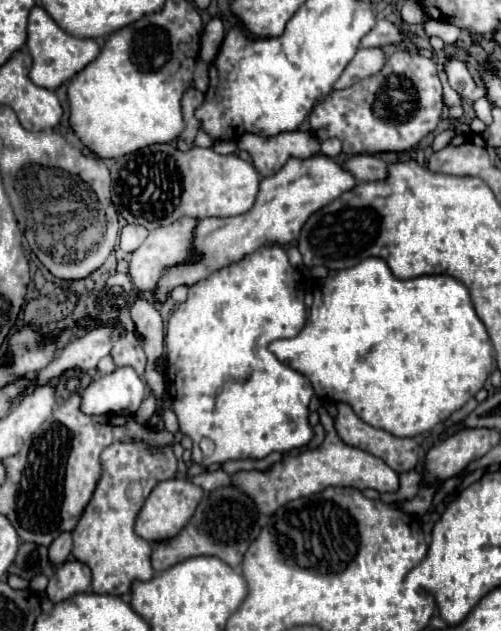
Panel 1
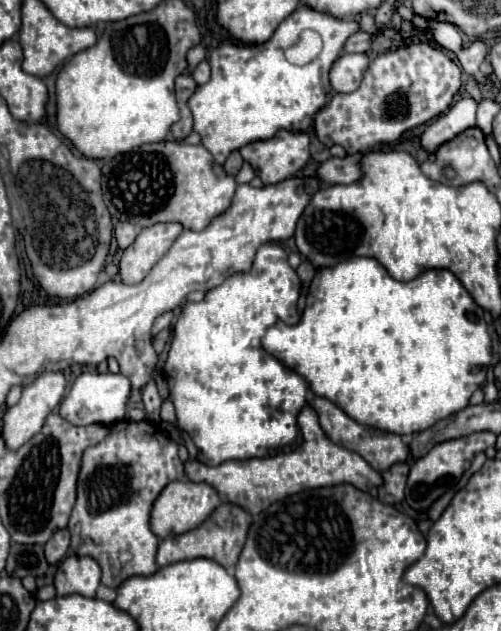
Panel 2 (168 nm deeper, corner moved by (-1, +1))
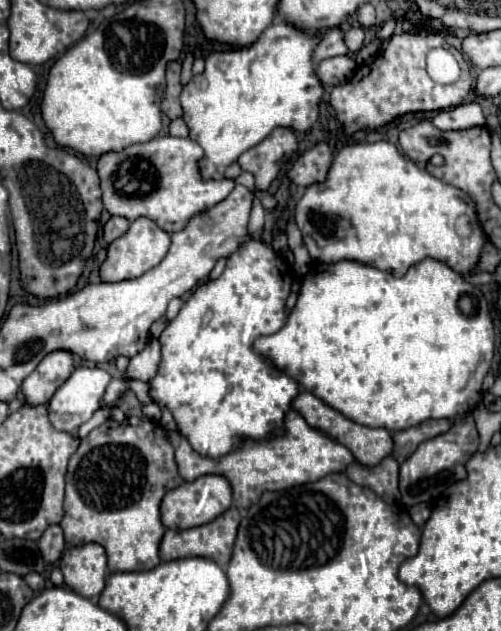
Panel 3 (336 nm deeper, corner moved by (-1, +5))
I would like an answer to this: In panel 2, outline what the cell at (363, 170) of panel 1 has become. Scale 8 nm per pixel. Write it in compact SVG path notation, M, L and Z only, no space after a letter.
M348 155L346 159L338 159L338 157L330 157L326 159L318 169L316 169L316 177L326 185L336 185L336 183L354 183L362 177L360 167L358 167L358 159L360 155Z

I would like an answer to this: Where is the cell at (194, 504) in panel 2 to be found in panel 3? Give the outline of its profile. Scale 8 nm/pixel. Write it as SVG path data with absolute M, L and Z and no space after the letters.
M202 475L196 481L182 483L164 495L162 505L160 505L160 519L166 529L180 527L180 525L182 529L190 529L190 527L210 523L214 517L224 513L230 507L230 503L232 503L230 483L220 475Z

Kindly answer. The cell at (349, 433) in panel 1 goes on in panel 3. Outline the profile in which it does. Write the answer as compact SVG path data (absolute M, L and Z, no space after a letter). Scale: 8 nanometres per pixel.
M300 391L300 395L294 399L292 407L306 419L306 423L310 423L310 427L322 431L324 435L332 437L334 441L342 443L344 447L350 447L350 451L352 451L352 455L356 457L358 463L374 467L384 457L388 457L392 453L392 449L394 449L394 441L392 441L390 431L386 431L386 429L374 429L374 427L366 427L366 425L354 423L352 419L344 417L340 411L332 409L330 405L326 405L322 399L318 399L316 395L312 395L310 391Z

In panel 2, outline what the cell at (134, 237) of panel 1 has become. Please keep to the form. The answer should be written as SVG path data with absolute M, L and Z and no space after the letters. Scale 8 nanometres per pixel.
M118 223L114 227L114 237L116 237L116 243L120 249L126 249L128 245L132 245L136 235L138 235L138 229L132 223Z

